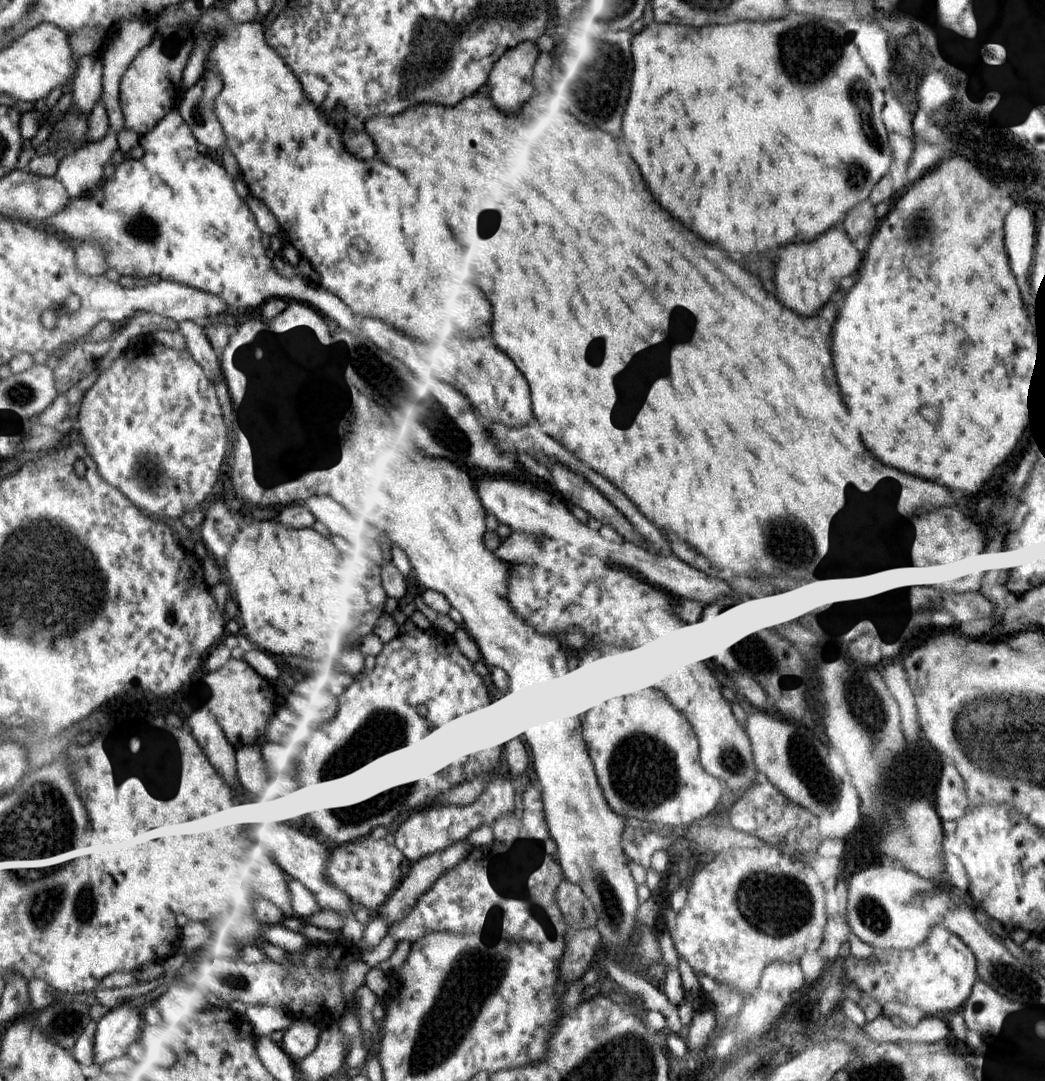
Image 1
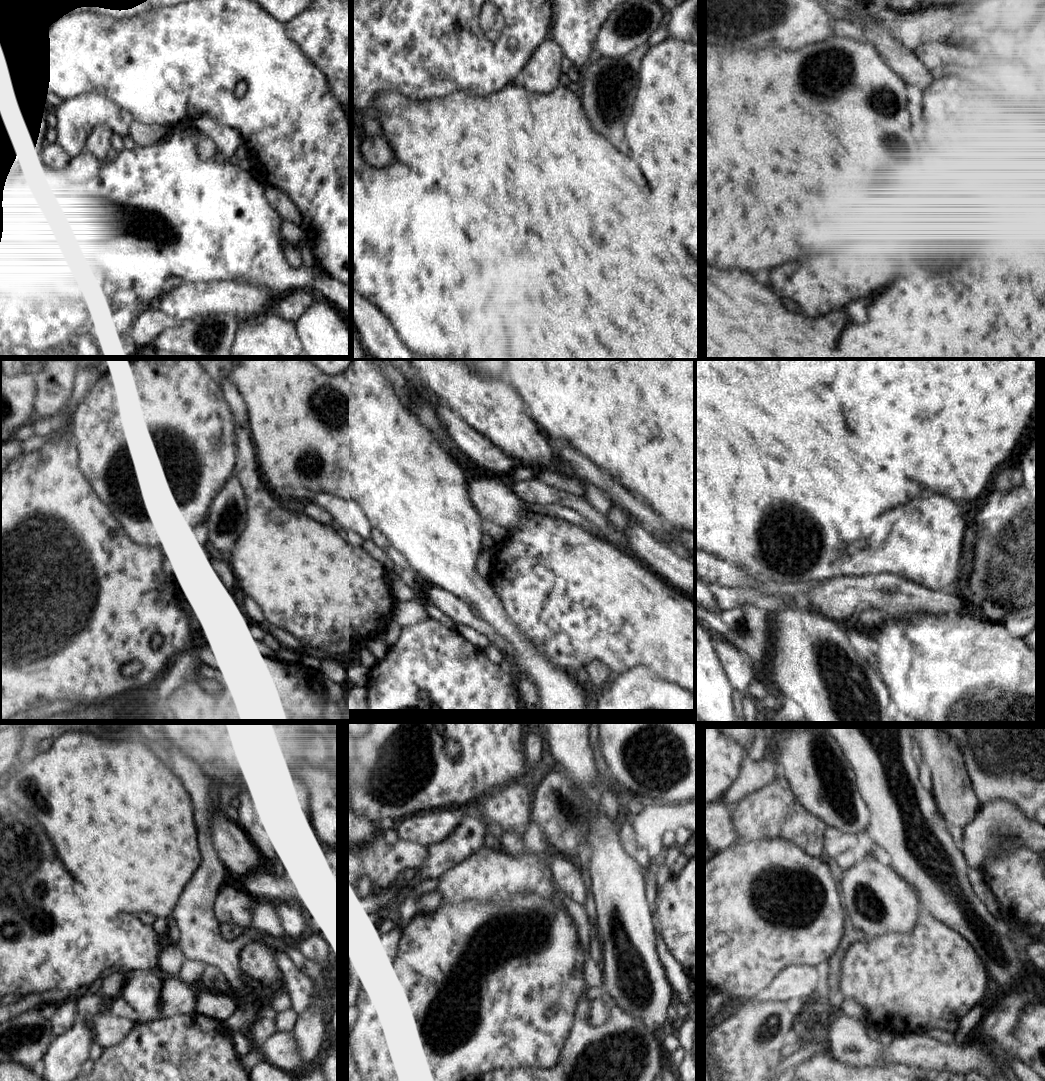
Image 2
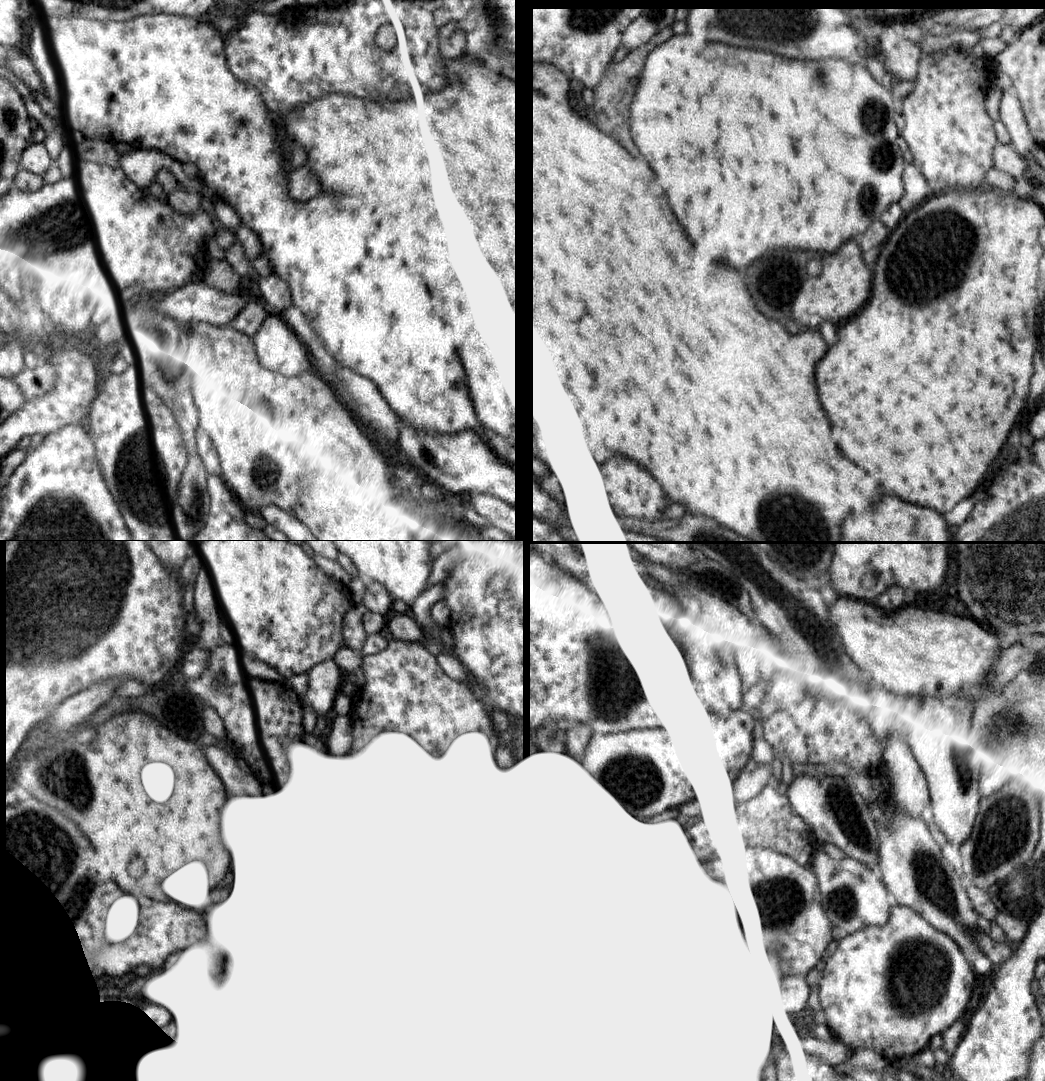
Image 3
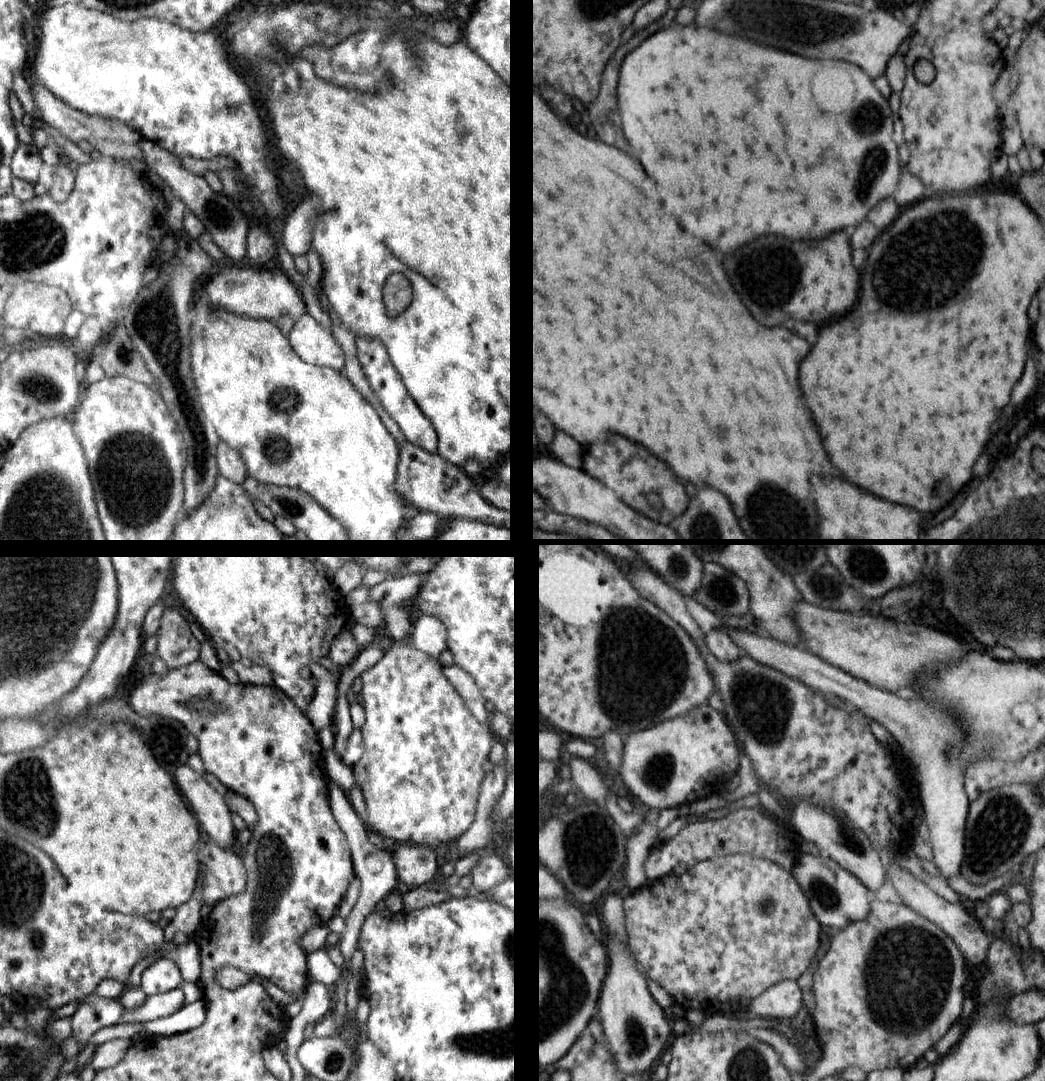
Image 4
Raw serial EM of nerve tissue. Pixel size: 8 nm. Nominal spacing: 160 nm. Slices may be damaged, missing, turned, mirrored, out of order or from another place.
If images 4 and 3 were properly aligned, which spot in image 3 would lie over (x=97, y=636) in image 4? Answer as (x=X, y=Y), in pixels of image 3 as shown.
(x=125, y=618)

